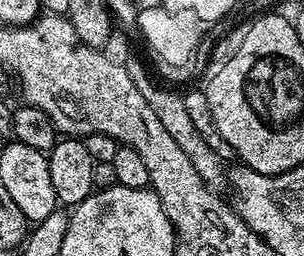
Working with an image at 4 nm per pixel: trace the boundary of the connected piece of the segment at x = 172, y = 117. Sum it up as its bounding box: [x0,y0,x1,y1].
[109,31,225,187]

